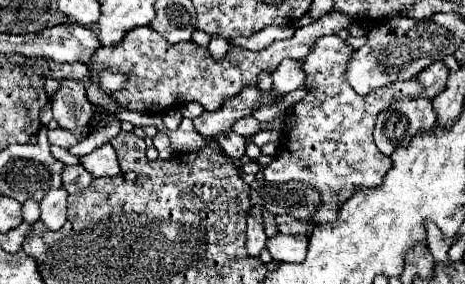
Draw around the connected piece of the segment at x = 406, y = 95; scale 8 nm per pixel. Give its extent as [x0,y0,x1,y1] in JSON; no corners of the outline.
[263,35,449,223]

